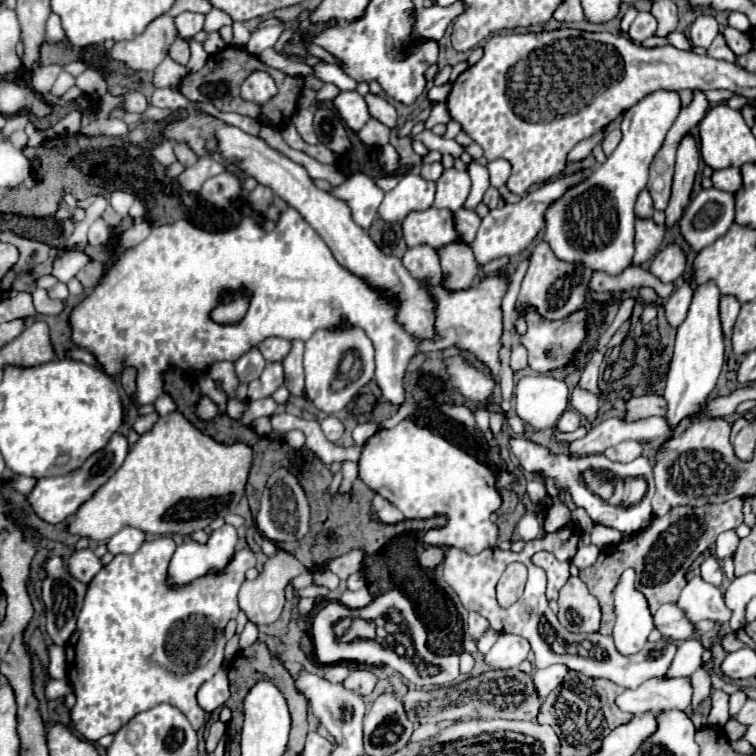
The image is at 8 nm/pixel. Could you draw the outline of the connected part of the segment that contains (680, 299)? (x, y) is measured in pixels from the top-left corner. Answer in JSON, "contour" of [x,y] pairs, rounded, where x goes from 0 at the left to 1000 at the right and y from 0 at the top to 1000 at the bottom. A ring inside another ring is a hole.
{"contour":[[[915,369],[906,372],[901,382],[896,382],[877,403],[880,409],[880,419],[885,425],[888,433],[896,433],[906,417],[909,417],[909,409],[911,409],[911,401],[914,401],[914,388],[917,388]]]}

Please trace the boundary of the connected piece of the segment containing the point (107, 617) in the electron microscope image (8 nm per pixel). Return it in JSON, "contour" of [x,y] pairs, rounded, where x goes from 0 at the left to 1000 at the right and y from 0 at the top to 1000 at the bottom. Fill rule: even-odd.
{"contour":[[[208,710],[202,716],[192,716],[181,731],[173,734],[152,734],[144,747],[139,747],[118,771],[110,806],[104,811],[102,835],[89,851],[89,896],[97,901],[97,911],[102,919],[102,933],[94,938],[94,954],[99,964],[115,978],[128,980],[131,975],[142,970],[155,970],[157,962],[163,962],[171,951],[176,951],[181,943],[189,943],[210,930],[224,930],[234,935],[258,964],[266,964],[271,959],[271,940],[261,933],[258,917],[266,903],[279,898],[295,874],[295,858],[298,858],[298,827],[300,821],[311,819],[313,806],[313,782],[319,779],[319,771],[324,769],[324,755],[329,750],[337,750],[337,734],[332,726],[319,726],[311,731],[306,745],[290,755],[276,758],[239,779],[224,779],[218,774],[218,758],[224,739],[231,729],[229,710]],[[205,866],[234,866],[234,885],[226,882],[226,877],[210,877],[202,869]],[[247,866],[255,866],[255,877],[247,872]],[[274,866],[274,874],[266,877],[266,869]],[[237,880],[245,882],[245,888],[237,885]]]}

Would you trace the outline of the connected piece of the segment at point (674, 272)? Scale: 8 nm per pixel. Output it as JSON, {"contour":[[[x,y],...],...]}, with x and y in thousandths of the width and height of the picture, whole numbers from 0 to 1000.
{"contour":[[[888,321],[885,327],[880,327],[874,335],[869,335],[869,340],[861,348],[861,361],[866,366],[872,366],[874,372],[893,372],[906,361],[909,353],[909,335],[901,324]]]}

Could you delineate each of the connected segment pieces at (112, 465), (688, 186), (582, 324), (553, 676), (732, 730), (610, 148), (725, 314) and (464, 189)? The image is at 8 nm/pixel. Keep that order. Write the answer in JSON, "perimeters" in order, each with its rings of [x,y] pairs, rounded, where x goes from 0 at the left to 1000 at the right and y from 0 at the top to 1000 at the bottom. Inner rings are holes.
{"perimeters":[[[[149,575],[149,581],[144,583],[142,591],[136,591],[134,597],[123,599],[104,620],[89,626],[89,628],[78,628],[78,631],[60,631],[60,634],[52,634],[49,642],[41,647],[41,652],[36,655],[36,665],[41,668],[41,673],[46,676],[46,681],[67,694],[75,694],[75,692],[83,692],[89,689],[91,684],[97,684],[102,679],[102,671],[107,671],[107,665],[118,663],[126,649],[139,642],[149,626],[160,618],[160,612],[165,610],[171,594],[168,594],[168,581],[163,575]]],[[[906,181],[898,189],[896,197],[896,216],[893,216],[893,234],[890,234],[890,255],[888,255],[888,266],[885,274],[880,276],[882,300],[890,300],[906,274],[911,271],[911,261],[914,261],[914,250],[917,250],[917,239],[919,239],[919,229],[925,224],[925,200],[922,192],[917,187],[917,181]]],[[[697,406],[692,411],[692,419],[697,425],[697,440],[687,443],[687,454],[700,464],[700,485],[710,493],[724,493],[758,483],[763,478],[763,467],[774,456],[779,417],[779,409],[771,406],[763,409],[758,417],[750,417],[747,422],[734,422],[731,427],[726,427],[724,422],[716,422],[716,417],[710,417],[710,406]]],[[[729,880],[724,885],[710,885],[705,890],[705,906],[710,909],[710,919],[716,919],[716,925],[721,925],[734,909],[742,906],[750,888],[753,885],[747,880]]],[[[964,951],[962,959],[959,959],[959,970],[962,970],[962,975],[964,975],[967,980],[970,980],[970,978],[978,978],[978,975],[985,972],[985,959],[975,956],[975,951]]],[[[811,171],[811,173],[800,181],[800,187],[798,187],[798,200],[800,200],[800,205],[808,205],[808,202],[813,200],[813,194],[816,194],[819,187],[821,187],[821,171]]],[[[959,390],[954,393],[954,427],[956,427],[956,440],[959,440],[959,448],[964,451],[967,446],[967,438],[970,438],[970,427],[978,417],[978,406],[980,401],[970,393],[970,390]]],[[[589,224],[583,237],[578,239],[578,258],[573,274],[604,279],[607,274],[612,274],[620,250],[623,250],[623,237],[618,226]]]]}

